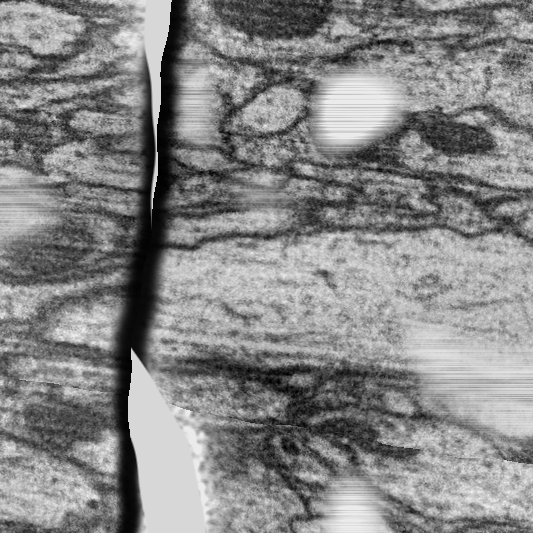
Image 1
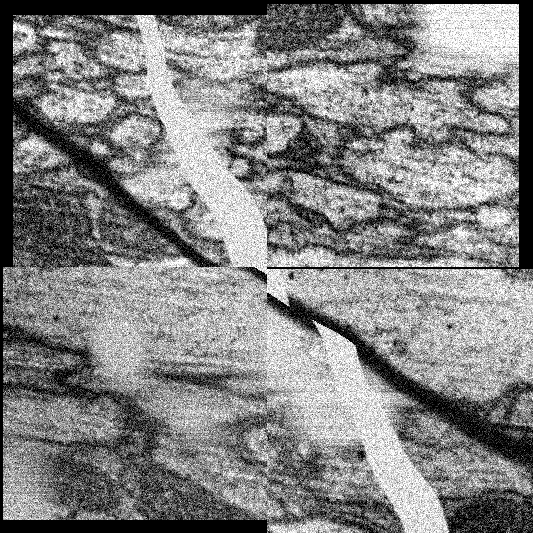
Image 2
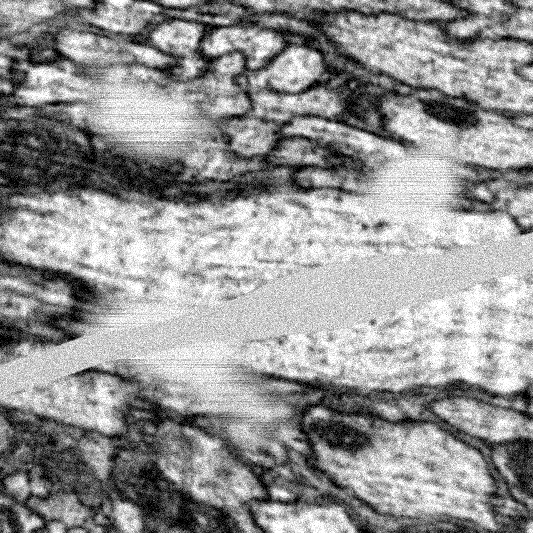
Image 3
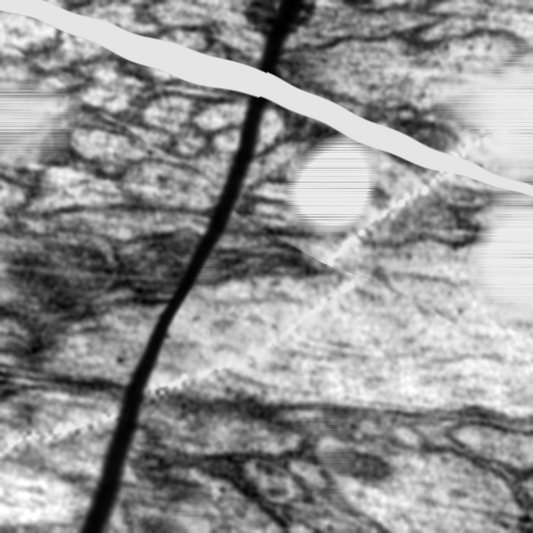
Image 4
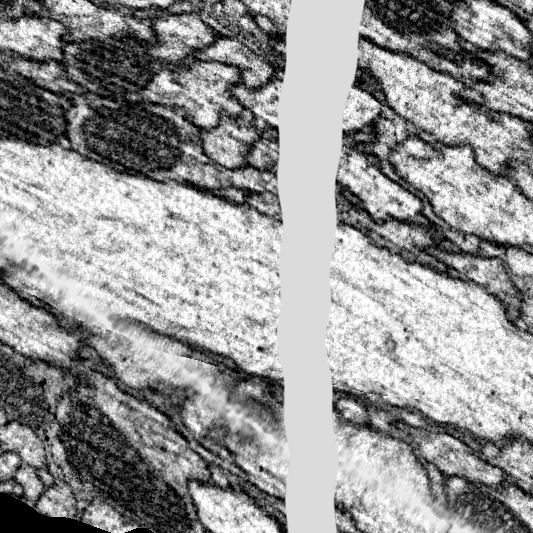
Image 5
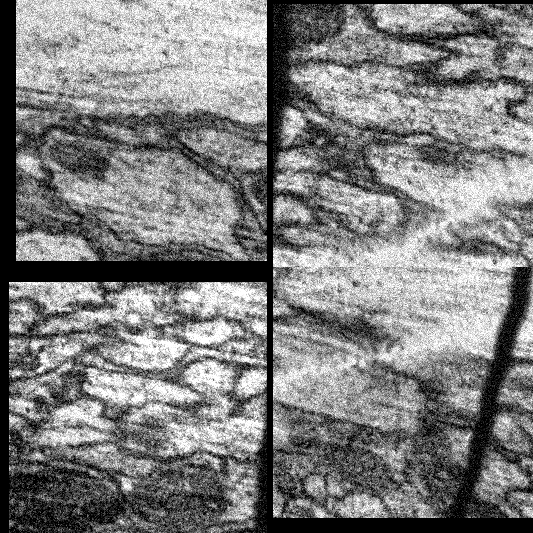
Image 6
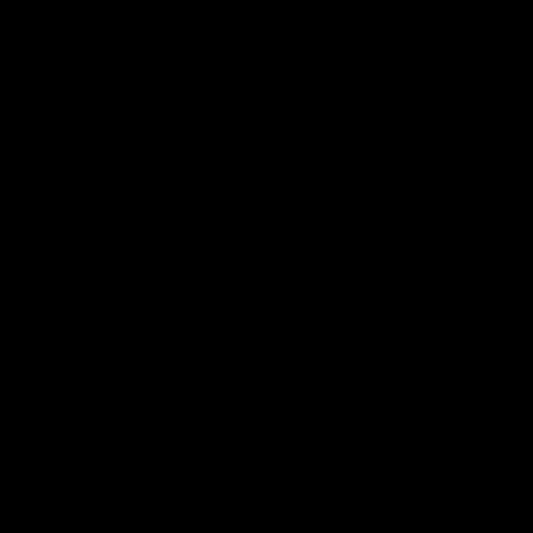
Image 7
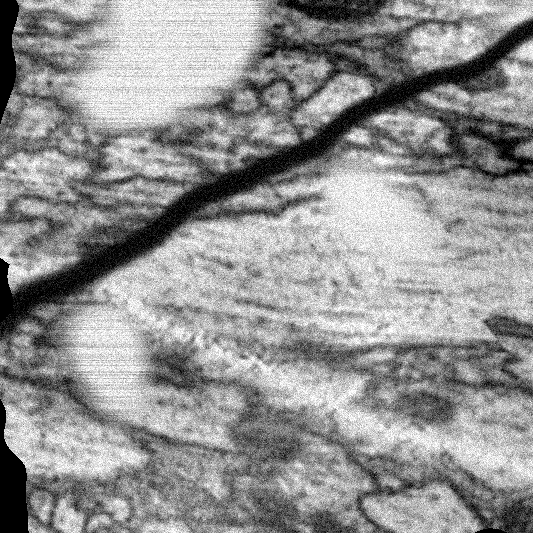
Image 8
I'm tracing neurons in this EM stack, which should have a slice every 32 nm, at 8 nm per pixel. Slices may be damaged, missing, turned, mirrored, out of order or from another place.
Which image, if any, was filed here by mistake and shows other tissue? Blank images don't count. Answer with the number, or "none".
none

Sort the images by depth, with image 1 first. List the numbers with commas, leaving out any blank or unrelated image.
1, 8, 4, 3, 6, 2, 5

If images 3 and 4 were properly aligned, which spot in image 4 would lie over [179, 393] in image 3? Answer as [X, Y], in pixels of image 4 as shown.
[185, 438]

